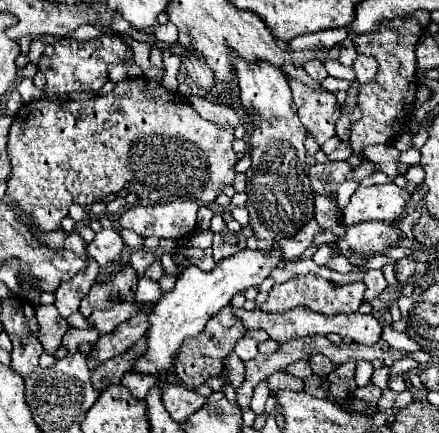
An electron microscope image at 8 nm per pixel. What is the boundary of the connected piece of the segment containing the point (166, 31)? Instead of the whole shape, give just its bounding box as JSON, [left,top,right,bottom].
[154,23,178,44]

